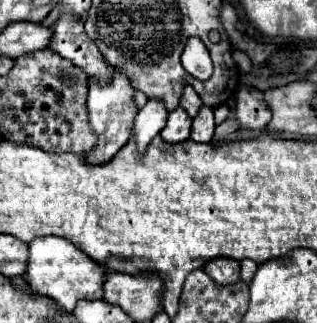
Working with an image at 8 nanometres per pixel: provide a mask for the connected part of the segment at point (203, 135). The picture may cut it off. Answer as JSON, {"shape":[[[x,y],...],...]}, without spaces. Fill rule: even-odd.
{"shape":[[[203,105],[192,121],[192,139],[198,143],[212,140],[215,130],[214,109]]]}

